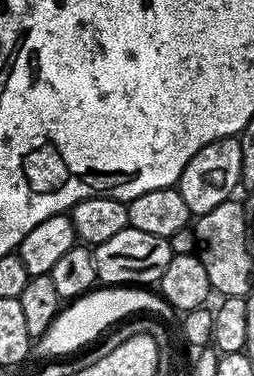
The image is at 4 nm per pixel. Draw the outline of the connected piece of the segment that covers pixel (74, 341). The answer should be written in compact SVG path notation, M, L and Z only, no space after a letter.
M96 287L91 293L75 298L65 304L60 314L50 323L50 327L35 342L34 353L40 359L64 359L74 355L85 345L91 345L101 335L109 332L117 323L131 318L133 315L151 315L161 323L177 320L177 310L165 301L159 292L149 291L144 287Z

